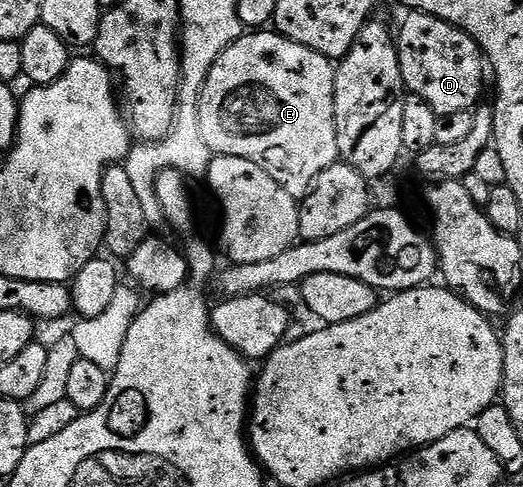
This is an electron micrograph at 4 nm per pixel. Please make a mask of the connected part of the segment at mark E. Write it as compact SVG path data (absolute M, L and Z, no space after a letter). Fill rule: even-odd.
M275 31L245 32L212 64L200 92L206 147L217 157L250 159L297 199L326 167L337 164L333 62Z

